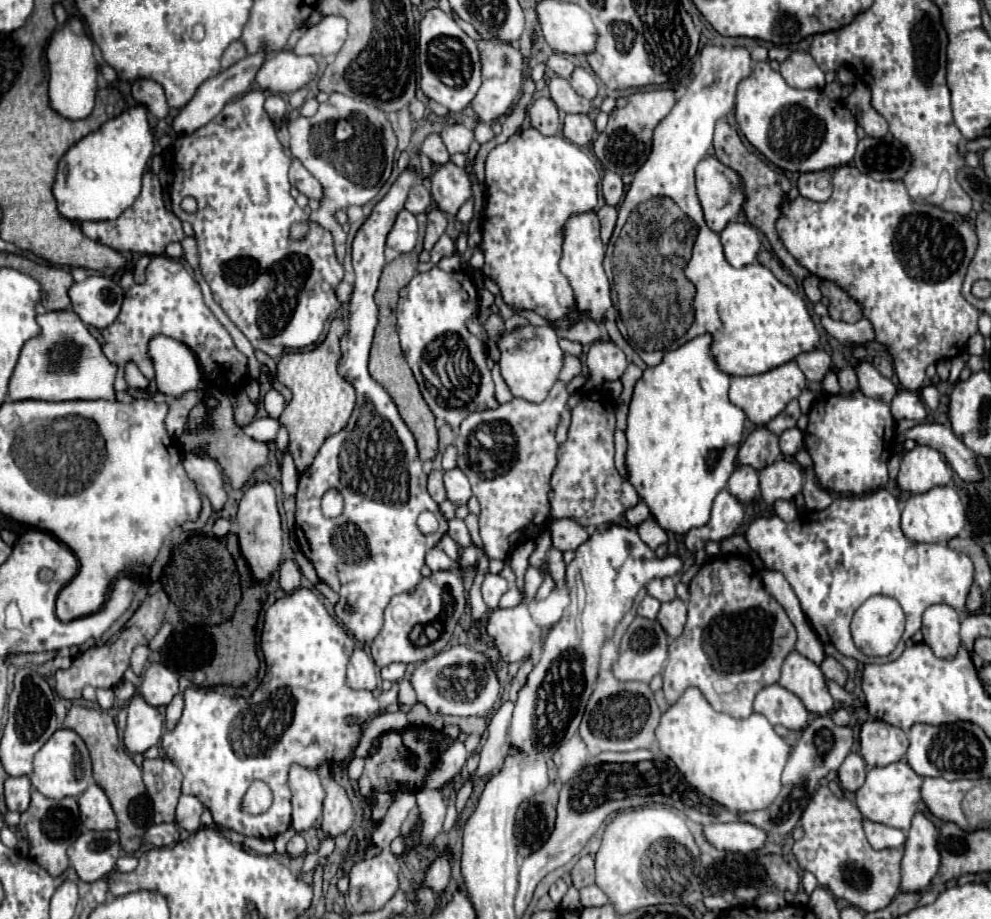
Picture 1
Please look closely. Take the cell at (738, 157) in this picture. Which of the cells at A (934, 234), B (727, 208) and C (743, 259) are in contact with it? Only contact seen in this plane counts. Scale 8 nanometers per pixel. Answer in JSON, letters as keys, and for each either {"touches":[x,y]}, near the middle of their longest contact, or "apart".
{"A":{"touches":[784,244]},"B":{"touches":[745,198]},"C":{"touches":[753,226]}}

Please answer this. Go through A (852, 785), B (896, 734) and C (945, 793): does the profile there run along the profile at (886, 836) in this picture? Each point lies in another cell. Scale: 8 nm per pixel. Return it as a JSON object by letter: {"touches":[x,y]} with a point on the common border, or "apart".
{"A":"apart","B":"apart","C":"apart"}

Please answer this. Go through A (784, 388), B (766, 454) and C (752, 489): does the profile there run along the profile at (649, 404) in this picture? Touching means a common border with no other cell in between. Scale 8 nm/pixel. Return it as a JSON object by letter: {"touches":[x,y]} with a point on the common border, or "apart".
{"A":{"touches":[732,401]},"B":{"touches":[738,450]},"C":{"touches":[729,476]}}

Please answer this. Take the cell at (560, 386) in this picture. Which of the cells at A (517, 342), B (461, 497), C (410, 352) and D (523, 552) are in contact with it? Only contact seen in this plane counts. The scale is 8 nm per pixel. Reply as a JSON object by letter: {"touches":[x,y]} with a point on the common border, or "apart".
{"A":{"touches":[548,391]},"B":{"touches":[467,478]},"C":{"touches":[476,411]},"D":{"touches":[519,544]}}

